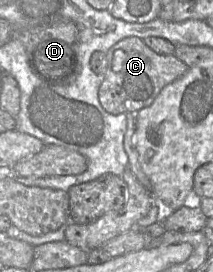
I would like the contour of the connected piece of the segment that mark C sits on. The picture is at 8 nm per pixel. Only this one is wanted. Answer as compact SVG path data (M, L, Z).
M127 37L112 46L107 52L107 61L98 99L103 109L112 115L136 114L149 107L165 86L182 77L189 69L174 54L159 55L138 37Z

